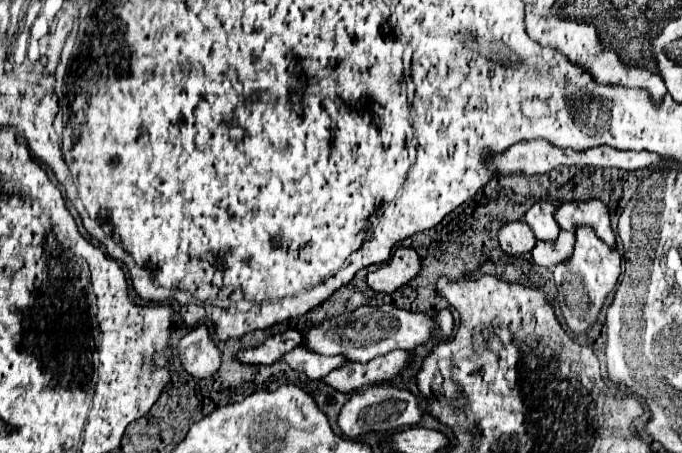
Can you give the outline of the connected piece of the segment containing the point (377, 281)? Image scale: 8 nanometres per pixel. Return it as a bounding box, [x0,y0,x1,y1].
[366,249,422,293]

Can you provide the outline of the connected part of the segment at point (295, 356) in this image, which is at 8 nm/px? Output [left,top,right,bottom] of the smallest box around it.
[282,347,346,379]

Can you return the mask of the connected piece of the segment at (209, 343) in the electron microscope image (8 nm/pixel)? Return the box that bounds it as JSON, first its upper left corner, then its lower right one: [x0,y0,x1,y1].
[176,325,222,377]

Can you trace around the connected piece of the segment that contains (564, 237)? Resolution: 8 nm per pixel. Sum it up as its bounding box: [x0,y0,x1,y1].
[532,231,574,269]

